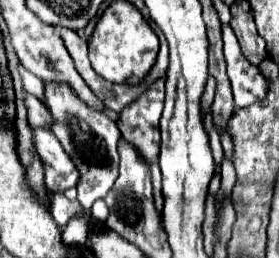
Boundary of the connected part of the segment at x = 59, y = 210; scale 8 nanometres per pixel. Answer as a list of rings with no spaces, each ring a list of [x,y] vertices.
[[[49,191],[49,207],[51,207],[51,213],[53,213],[53,219],[57,221],[59,227],[65,227],[67,221],[73,217],[73,215],[79,215],[81,213],[81,205],[79,201],[71,201],[67,199],[63,193],[53,193]]]

